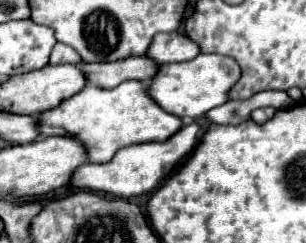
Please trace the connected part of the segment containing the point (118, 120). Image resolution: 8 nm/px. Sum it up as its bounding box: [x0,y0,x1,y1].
[38,82,182,164]

